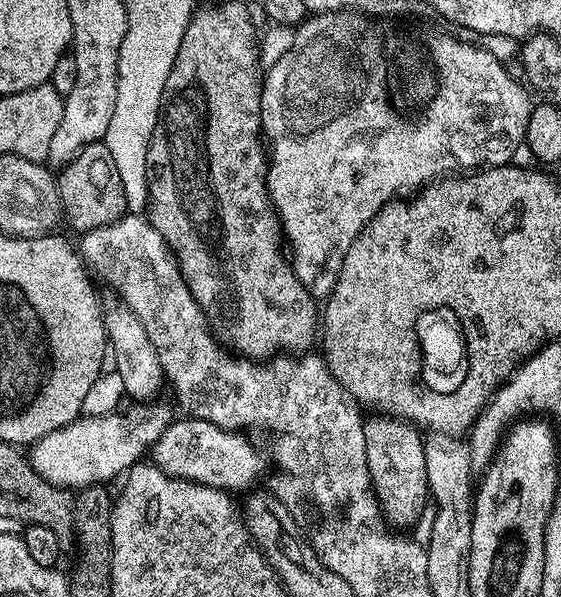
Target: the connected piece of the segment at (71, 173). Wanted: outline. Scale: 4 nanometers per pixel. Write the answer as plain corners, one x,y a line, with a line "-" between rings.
106,141
94,142
76,156
68,166
62,167
57,174
59,188
59,204
62,217
78,232
86,232
93,228
101,228
107,224
118,222
128,213
125,200
125,188
121,185
121,176
117,173
117,164
113,164
113,155
110,154

